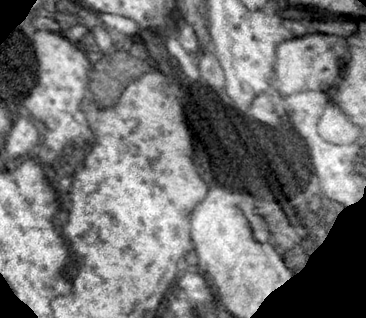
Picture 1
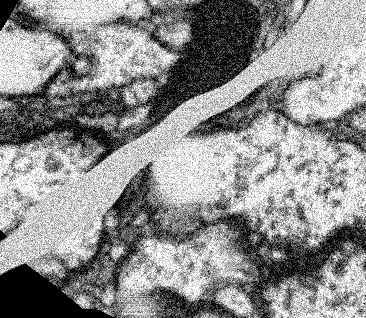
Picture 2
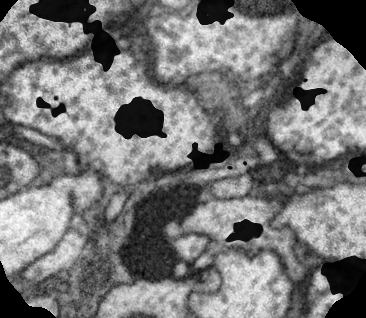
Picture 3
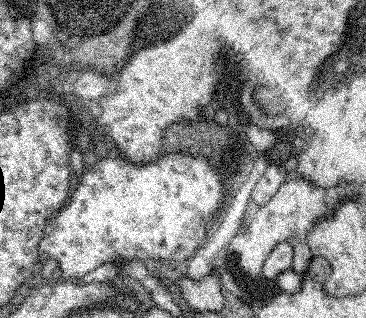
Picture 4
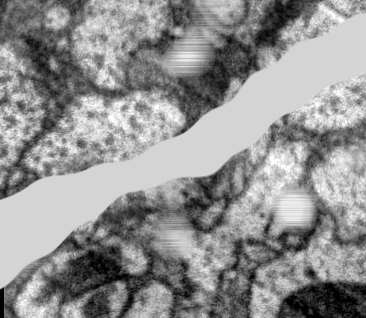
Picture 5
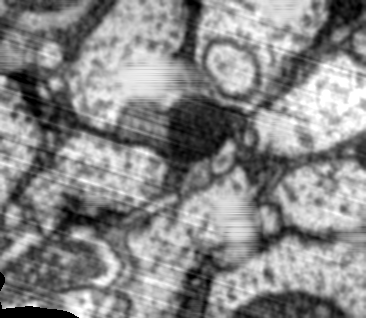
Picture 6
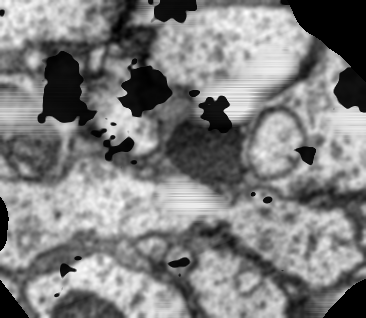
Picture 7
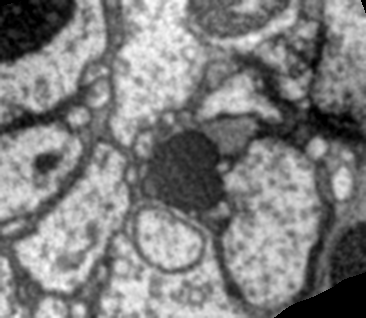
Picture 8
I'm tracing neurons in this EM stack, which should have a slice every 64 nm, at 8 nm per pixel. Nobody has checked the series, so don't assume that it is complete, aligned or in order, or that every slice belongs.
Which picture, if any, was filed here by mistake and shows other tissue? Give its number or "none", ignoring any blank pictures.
none

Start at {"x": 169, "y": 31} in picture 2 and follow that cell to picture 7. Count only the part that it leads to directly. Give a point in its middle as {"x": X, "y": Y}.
{"x": 154, "y": 247}

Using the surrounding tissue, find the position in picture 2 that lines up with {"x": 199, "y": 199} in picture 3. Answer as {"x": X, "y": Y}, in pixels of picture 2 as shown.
{"x": 179, "y": 80}

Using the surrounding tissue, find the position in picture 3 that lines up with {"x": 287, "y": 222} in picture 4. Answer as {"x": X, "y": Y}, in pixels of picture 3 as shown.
{"x": 216, "y": 226}

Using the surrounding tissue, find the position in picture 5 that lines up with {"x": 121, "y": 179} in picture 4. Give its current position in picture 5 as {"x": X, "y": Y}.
{"x": 96, "y": 107}

